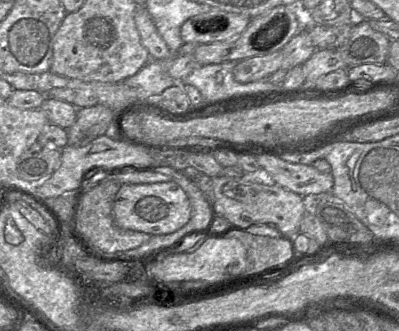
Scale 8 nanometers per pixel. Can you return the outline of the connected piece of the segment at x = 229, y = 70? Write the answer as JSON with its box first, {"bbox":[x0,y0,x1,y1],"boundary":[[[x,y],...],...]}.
{"bbox":[185,61,281,105],"boundary":[[[225,61],[218,64],[199,65],[185,79],[187,85],[196,87],[203,97],[204,105],[231,102],[240,98],[262,97],[281,87],[267,78],[249,83],[239,83],[234,79],[233,70],[238,61]]]}

